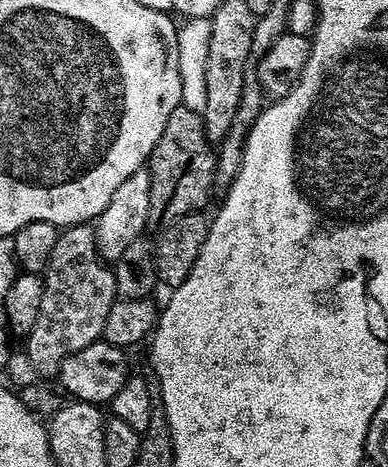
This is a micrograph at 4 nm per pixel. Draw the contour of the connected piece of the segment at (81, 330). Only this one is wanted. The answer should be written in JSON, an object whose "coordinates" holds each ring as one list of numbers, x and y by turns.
{"coordinates":[[79,223,72,227,66,227,58,234,55,241,55,249,47,261,43,272,45,288,42,301,39,304,38,320,24,340,23,350,31,357,38,376,53,377,60,372,63,361,79,349,87,349,87,345,98,342,105,334,105,322,107,313,111,313,111,305,118,298,113,267,102,260,97,251,97,232,89,223]]}

